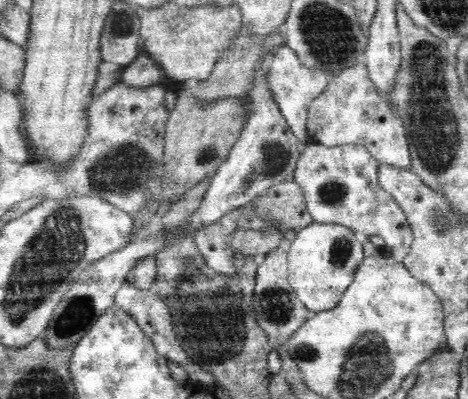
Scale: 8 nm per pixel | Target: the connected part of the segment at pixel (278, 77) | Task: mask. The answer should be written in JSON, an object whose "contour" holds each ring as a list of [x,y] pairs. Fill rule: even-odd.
{"contour":[[[288,45],[280,46],[272,53],[267,70],[267,83],[271,90],[271,95],[281,110],[283,117],[290,125],[291,131],[299,138],[299,142],[304,145],[309,140],[307,135],[306,120],[308,120],[308,109],[310,104],[319,97],[319,94],[326,88],[332,78],[332,72],[322,72],[321,70],[310,70],[299,61],[294,50]]]}

